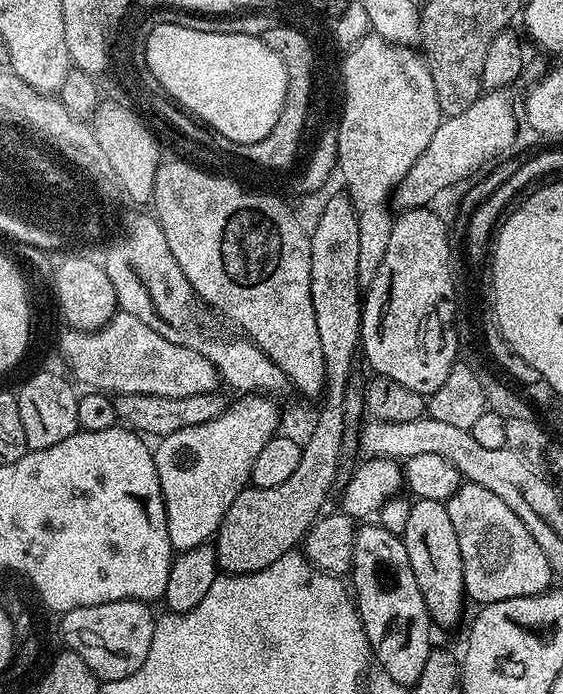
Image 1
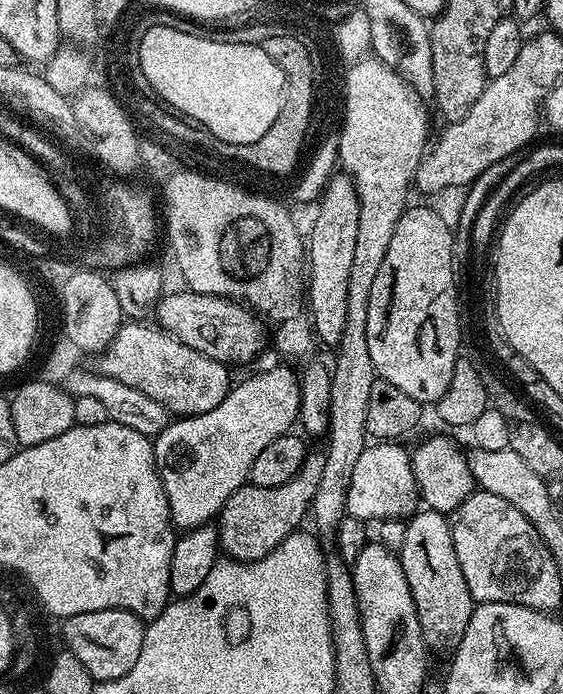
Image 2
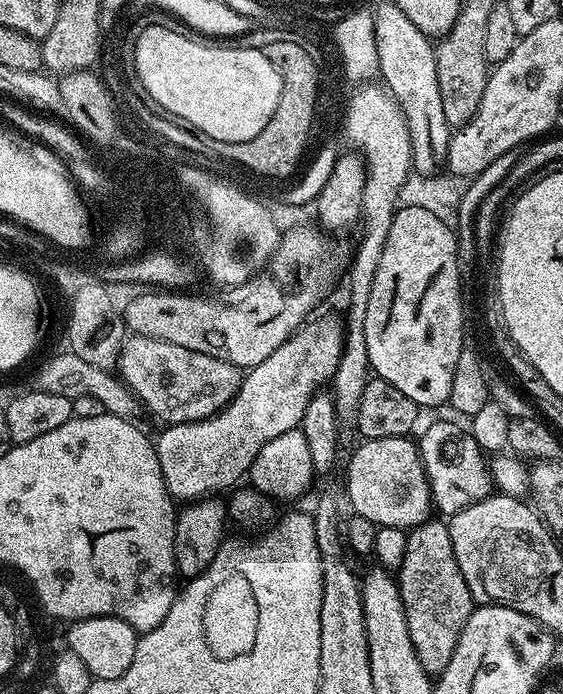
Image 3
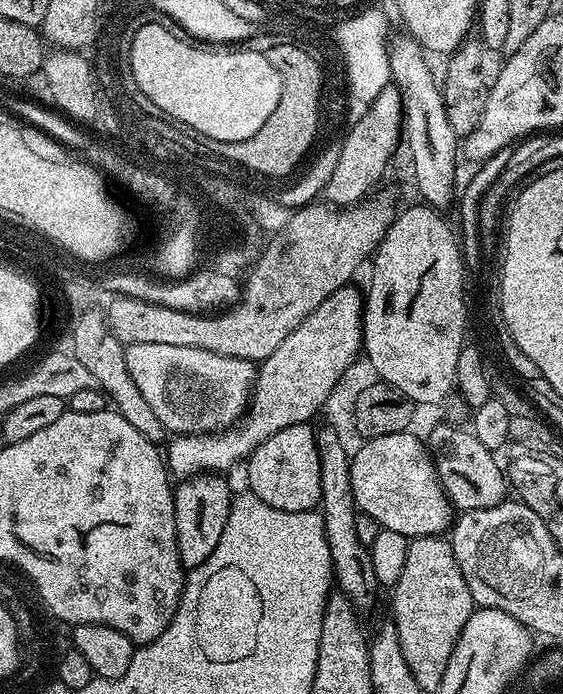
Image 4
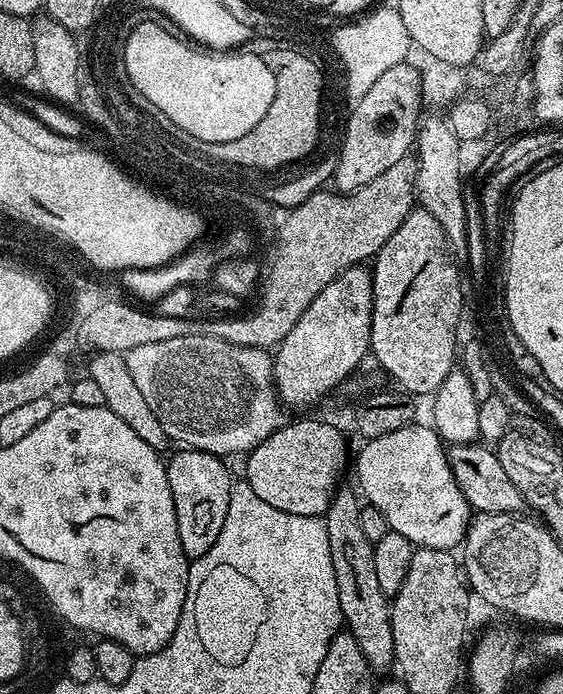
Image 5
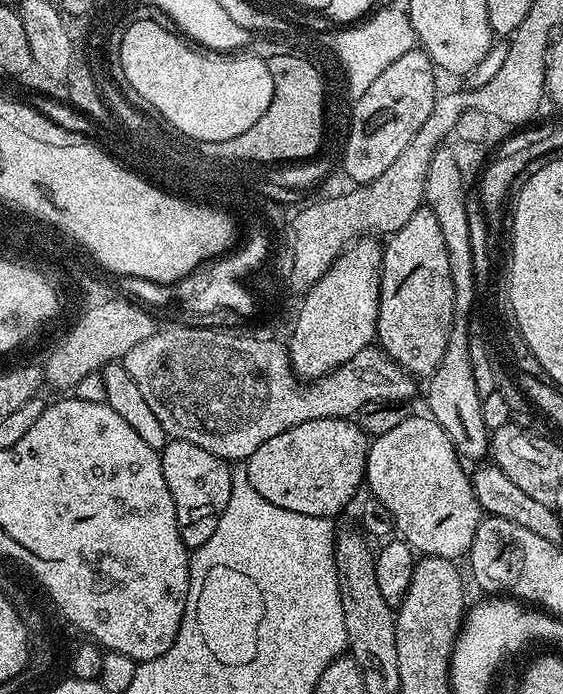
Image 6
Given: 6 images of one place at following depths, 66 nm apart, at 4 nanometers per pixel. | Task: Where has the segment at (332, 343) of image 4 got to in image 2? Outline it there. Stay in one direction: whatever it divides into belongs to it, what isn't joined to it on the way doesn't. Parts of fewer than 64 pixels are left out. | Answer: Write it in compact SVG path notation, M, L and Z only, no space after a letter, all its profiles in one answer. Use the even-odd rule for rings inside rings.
M291 367L268 368L257 376L248 376L244 381L233 383L226 398L206 414L181 416L173 419L166 430L154 438L152 449L156 459L156 469L162 486L166 490L168 505L172 511L172 522L177 529L201 528L215 521L230 494L249 483L254 461L274 438L282 438L293 431L300 414L300 390L298 376Z

